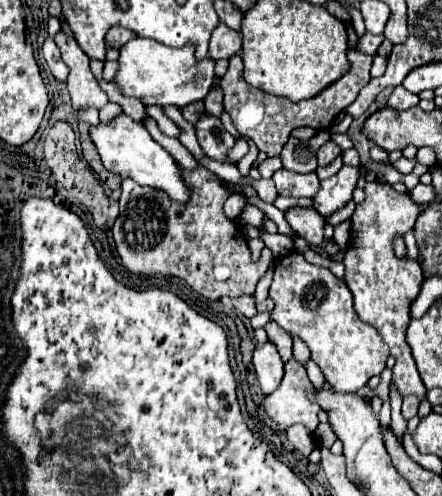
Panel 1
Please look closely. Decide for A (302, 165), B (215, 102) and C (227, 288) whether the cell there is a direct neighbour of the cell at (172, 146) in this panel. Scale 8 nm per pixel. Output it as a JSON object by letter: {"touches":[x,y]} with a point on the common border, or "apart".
{"A":"apart","B":"apart","C":{"touches":[190,170]}}

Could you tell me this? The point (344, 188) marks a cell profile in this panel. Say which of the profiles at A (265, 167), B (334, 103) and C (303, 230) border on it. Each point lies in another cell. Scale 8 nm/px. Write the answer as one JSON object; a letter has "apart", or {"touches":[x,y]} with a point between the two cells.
{"A":"apart","B":"apart","C":{"touches":[319,212]}}

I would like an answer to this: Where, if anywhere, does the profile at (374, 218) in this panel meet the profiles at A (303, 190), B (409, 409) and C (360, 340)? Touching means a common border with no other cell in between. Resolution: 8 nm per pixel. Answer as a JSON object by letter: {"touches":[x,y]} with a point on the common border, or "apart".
{"A":"apart","B":{"touches":[413,396]},"C":{"touches":[364,320]}}

